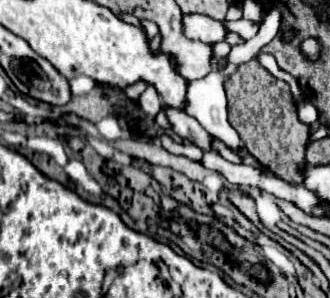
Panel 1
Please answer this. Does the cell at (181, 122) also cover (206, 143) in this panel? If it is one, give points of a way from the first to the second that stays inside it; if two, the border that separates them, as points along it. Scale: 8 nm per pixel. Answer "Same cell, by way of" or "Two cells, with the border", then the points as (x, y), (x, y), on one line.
Same cell, by way of (193, 125)

